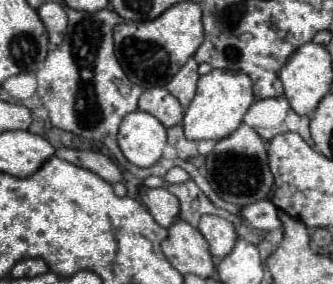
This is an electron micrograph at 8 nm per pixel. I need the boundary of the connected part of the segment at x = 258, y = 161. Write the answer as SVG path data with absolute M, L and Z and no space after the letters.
M242 123L232 135L226 139L220 139L214 147L214 151L206 157L206 169L208 169L208 183L212 189L228 203L234 205L250 205L260 199L264 199L272 187L272 173L268 169L268 157L266 157L266 143L258 137L258 133Z

